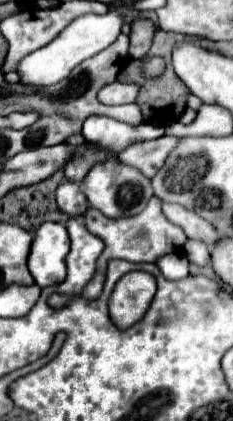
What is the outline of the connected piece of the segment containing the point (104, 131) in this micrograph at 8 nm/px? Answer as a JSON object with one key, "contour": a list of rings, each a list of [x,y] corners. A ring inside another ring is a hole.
{"contour":[[[88,116],[82,124],[82,136],[88,142],[102,146],[104,150],[108,150],[108,154],[114,156],[118,156],[118,152],[126,150],[132,144],[156,140],[162,134],[164,134],[162,126],[154,126],[154,124],[130,126],[108,116]]]}

